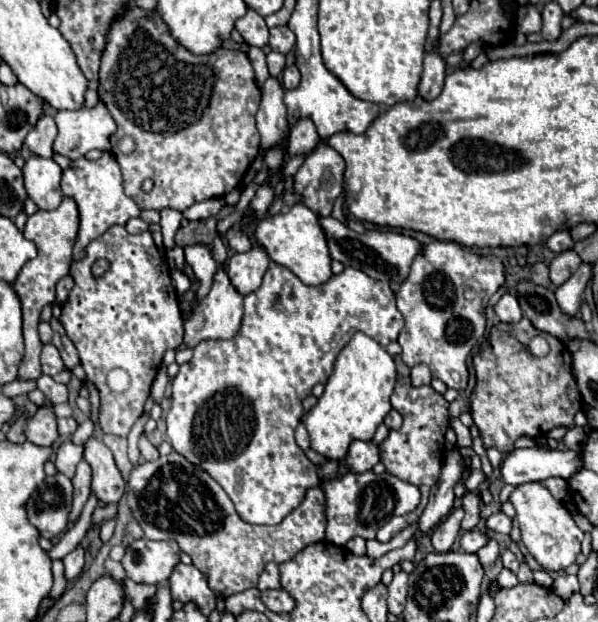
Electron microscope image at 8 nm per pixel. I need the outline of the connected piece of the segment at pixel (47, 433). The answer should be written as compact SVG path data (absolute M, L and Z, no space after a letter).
M38 407L34 417L26 423L26 439L34 445L40 447L52 447L58 441L58 431L56 431L56 415L52 407Z

